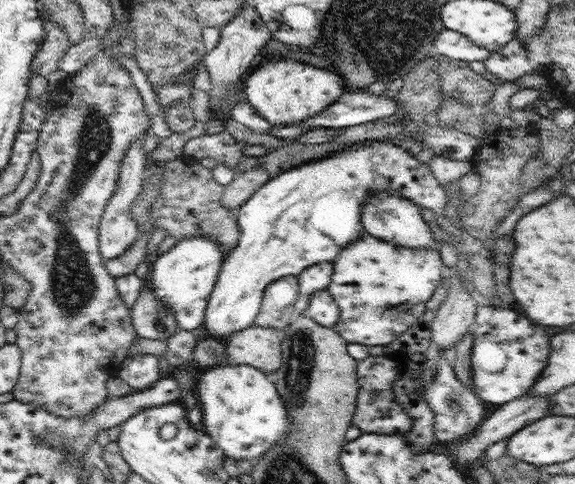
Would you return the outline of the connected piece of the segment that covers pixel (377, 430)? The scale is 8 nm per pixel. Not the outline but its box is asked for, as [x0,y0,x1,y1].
[352,355,412,435]

